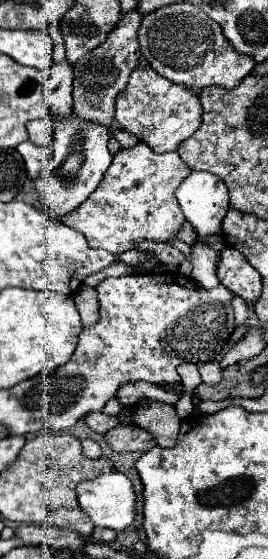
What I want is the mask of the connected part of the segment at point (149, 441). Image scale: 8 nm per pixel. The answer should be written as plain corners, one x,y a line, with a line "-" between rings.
117,425
109,433
105,433
105,441
111,445
111,449
123,453
123,451
149,451
155,447
155,439
141,427
135,425

